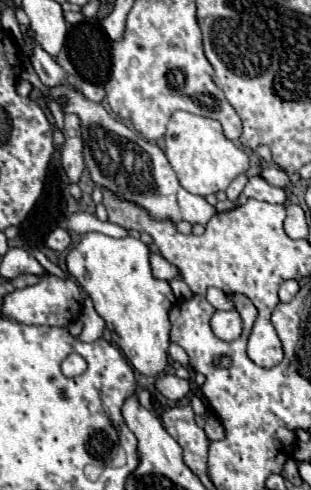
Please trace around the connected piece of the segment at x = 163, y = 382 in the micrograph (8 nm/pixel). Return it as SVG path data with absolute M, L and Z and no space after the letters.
M164 375L164 377L156 379L154 387L156 387L164 397L168 397L170 401L180 401L180 399L184 399L186 393L190 391L190 383L184 381L184 379L180 379L180 377L176 377L176 375L174 375L174 377L172 377L172 375Z

